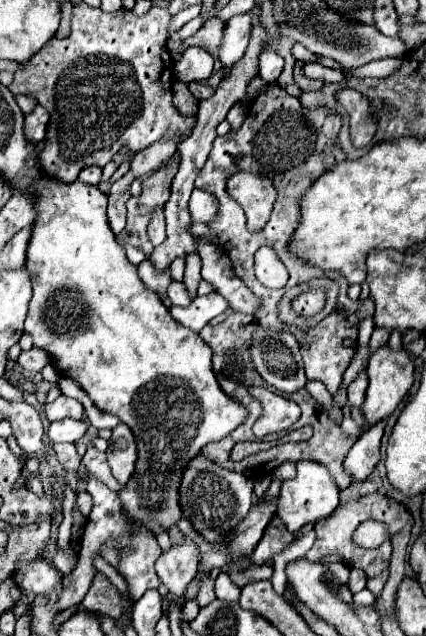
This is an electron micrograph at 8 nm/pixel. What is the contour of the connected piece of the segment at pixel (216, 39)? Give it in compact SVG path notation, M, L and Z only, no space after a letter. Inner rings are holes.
M216 16L214 18L208 18L204 22L204 26L192 38L188 38L188 40L182 42L180 48L188 48L188 46L200 46L200 48L204 48L206 52L210 52L214 56L214 60L216 60L214 72L218 72L222 68L222 62L218 60L218 48L222 44L224 28L226 28L226 24L222 20L218 20ZM210 42L212 42L212 46L210 46Z

